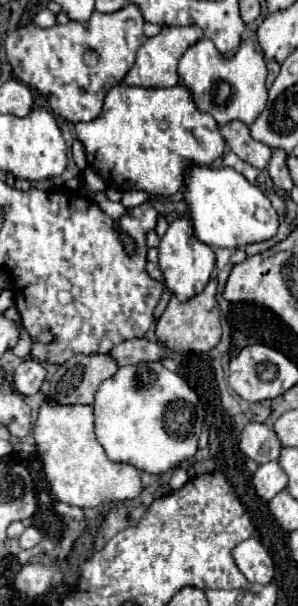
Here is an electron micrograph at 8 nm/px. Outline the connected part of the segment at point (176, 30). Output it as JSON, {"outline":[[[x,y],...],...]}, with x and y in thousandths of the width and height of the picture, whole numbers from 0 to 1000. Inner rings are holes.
{"outline":[[[661,40],[547,43],[527,59],[493,63],[493,69],[466,79],[460,102],[433,116],[433,122],[413,129],[413,135],[433,139],[433,142],[487,142],[487,145],[574,145],[574,142],[594,142],[601,139],[594,102],[621,89],[621,83],[674,63],[681,63],[681,50]]]}

